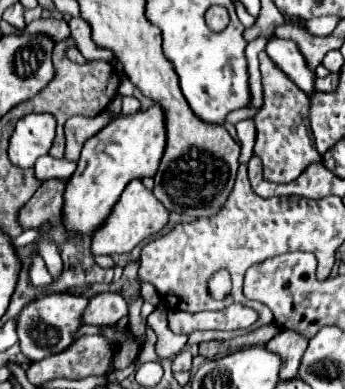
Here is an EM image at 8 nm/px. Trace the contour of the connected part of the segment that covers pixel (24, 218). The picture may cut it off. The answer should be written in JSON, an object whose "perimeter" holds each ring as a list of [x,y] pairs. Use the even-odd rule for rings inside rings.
{"perimeter":[[[58,180],[42,182],[36,194],[28,200],[28,206],[24,206],[24,210],[20,210],[18,214],[18,222],[22,230],[38,228],[46,220],[50,222],[60,220],[64,188],[66,188],[66,182],[58,182]]]}

